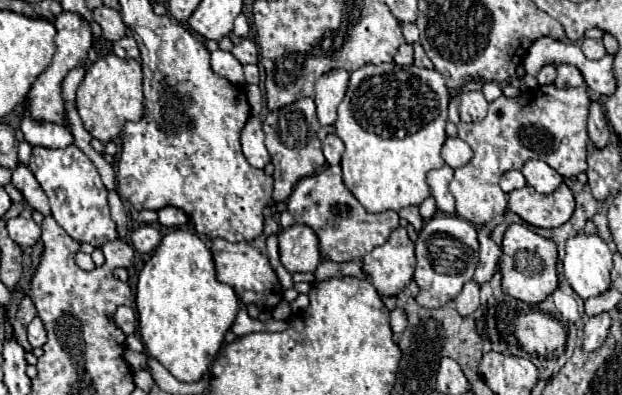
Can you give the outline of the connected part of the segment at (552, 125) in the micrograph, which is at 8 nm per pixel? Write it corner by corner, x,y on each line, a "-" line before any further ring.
542,85
522,91
518,97
498,97
490,103
486,119
478,123
458,123
458,137
466,141
474,157
454,171
450,191
456,199
456,215
482,227
506,211
506,193
500,189
498,179
510,169
522,169
528,159
546,161
562,177
570,179
588,169
588,119
590,93
586,87
558,89

